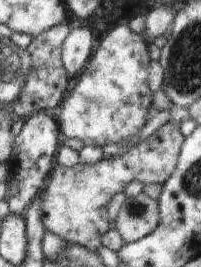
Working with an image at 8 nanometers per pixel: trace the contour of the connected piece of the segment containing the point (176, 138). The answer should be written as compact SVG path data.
M168 121L145 142L130 143L130 146L124 149L123 156L109 160L102 159L95 165L78 163L73 167L65 167L56 163L42 192L41 219L44 228L60 235L66 243L79 244L91 251L96 251L101 245L102 236L111 228L106 210L112 196L123 192L131 180L137 180L143 185L163 185L177 165L184 139L184 135L180 133L179 124Z

